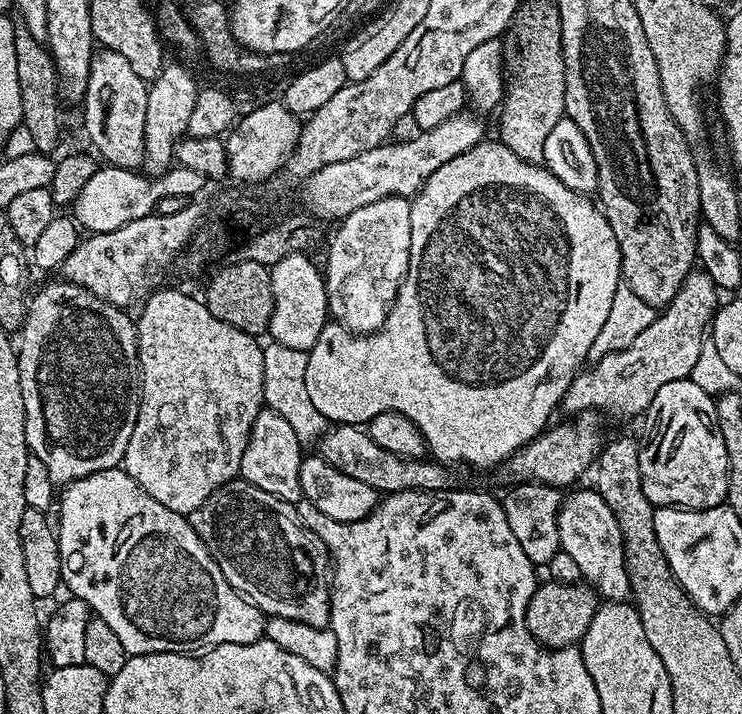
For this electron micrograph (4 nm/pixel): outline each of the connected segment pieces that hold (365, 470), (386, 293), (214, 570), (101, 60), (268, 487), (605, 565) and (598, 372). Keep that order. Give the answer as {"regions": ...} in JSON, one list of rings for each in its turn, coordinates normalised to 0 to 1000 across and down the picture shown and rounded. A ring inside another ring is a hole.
{"regions":[[[[461,594],[446,598],[433,612],[429,627],[437,644],[445,647],[464,664],[492,675],[512,692],[546,689],[549,685],[569,685],[573,689],[589,689],[606,679],[605,657],[592,646],[577,641],[539,640],[509,625],[496,605],[484,595]],[[606,675],[606,676],[605,676]]],[[[520,275],[499,289],[488,289],[457,310],[447,343],[442,347],[442,366],[434,370],[437,399],[442,413],[442,434],[449,450],[464,455],[474,468],[508,465],[518,458],[523,437],[534,424],[534,413],[550,382],[553,367],[553,294],[555,280],[549,275]]],[[[158,653],[155,655],[144,655],[136,661],[121,664],[116,669],[105,669],[104,672],[98,672],[96,678],[90,679],[90,682],[88,682],[85,688],[80,690],[78,713],[80,711],[81,734],[78,728],[78,749],[75,758],[81,766],[81,811],[84,814],[85,822],[88,825],[92,822],[93,826],[97,828],[93,831],[96,831],[101,839],[116,843],[119,853],[128,859],[128,861],[133,864],[137,871],[143,871],[148,881],[154,882],[155,888],[159,888],[159,895],[162,899],[164,899],[164,910],[171,913],[173,919],[190,919],[191,916],[208,916],[209,913],[251,913],[255,916],[264,916],[271,910],[279,910],[294,902],[336,902],[337,899],[349,896],[356,891],[356,875],[358,873],[358,864],[356,859],[352,857],[350,853],[346,852],[345,847],[341,846],[340,842],[329,833],[329,831],[318,829],[315,826],[315,821],[310,821],[310,815],[305,815],[305,810],[299,804],[299,798],[294,793],[294,787],[283,776],[283,770],[278,763],[275,763],[272,754],[270,754],[263,742],[260,742],[257,727],[255,727],[255,724],[247,717],[224,714],[224,709],[218,709],[218,703],[208,703],[208,697],[202,697],[202,692],[197,692],[197,686],[191,686],[186,681],[186,675],[181,675],[181,669],[175,669],[175,664],[168,661],[166,654]]],[[[142,67],[124,80],[121,109],[111,141],[113,185],[135,211],[136,225],[162,235],[187,237],[194,227],[197,193],[197,137],[201,119],[177,95],[175,87]]],[[[352,571],[337,602],[332,636],[326,636],[323,667],[342,681],[358,686],[358,692],[399,703],[406,699],[404,654],[408,646],[407,623],[402,608],[396,608],[391,598],[391,591],[385,591],[385,585],[380,585],[380,580],[375,580],[368,571]]],[[[791,681],[778,682],[755,702],[752,745],[759,773],[779,787],[783,808],[792,814],[815,842],[848,839],[852,817],[846,814],[846,796],[841,790],[841,755],[833,742],[827,714],[817,709],[811,692]]],[[[934,378],[925,384],[925,389],[919,395],[919,401],[914,406],[914,412],[908,412],[908,417],[903,424],[900,424],[899,431],[894,433],[885,441],[881,451],[876,451],[876,457],[871,457],[871,462],[865,462],[865,468],[860,468],[860,473],[854,473],[854,479],[849,479],[849,485],[844,485],[838,490],[832,493],[823,493],[817,496],[806,506],[802,506],[791,518],[783,518],[776,522],[771,529],[771,539],[763,546],[757,562],[759,576],[771,577],[770,580],[780,580],[787,576],[802,574],[805,578],[813,580],[813,577],[821,577],[825,583],[858,583],[858,585],[867,584],[872,578],[873,570],[879,567],[879,559],[881,552],[887,552],[887,546],[892,546],[892,541],[898,541],[898,535],[914,535],[915,532],[926,532],[931,521],[935,518],[937,508],[939,507],[943,494],[946,494],[946,487],[951,472],[957,465],[957,455],[960,451],[960,444],[965,441],[965,434],[968,430],[968,419],[965,420],[965,413],[968,413],[968,405],[965,396],[957,391],[947,378]]]]}

